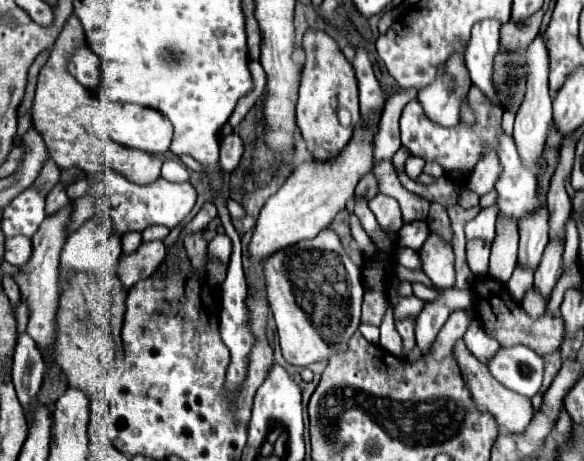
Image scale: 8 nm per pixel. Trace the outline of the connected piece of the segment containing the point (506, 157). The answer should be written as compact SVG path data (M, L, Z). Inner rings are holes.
M506 133L500 135L498 157L504 167L504 173L496 183L496 191L498 191L496 203L500 215L514 217L516 221L520 221L524 215L534 213L534 209L538 209L534 169L526 169L522 165L516 145L512 137L508 137Z

